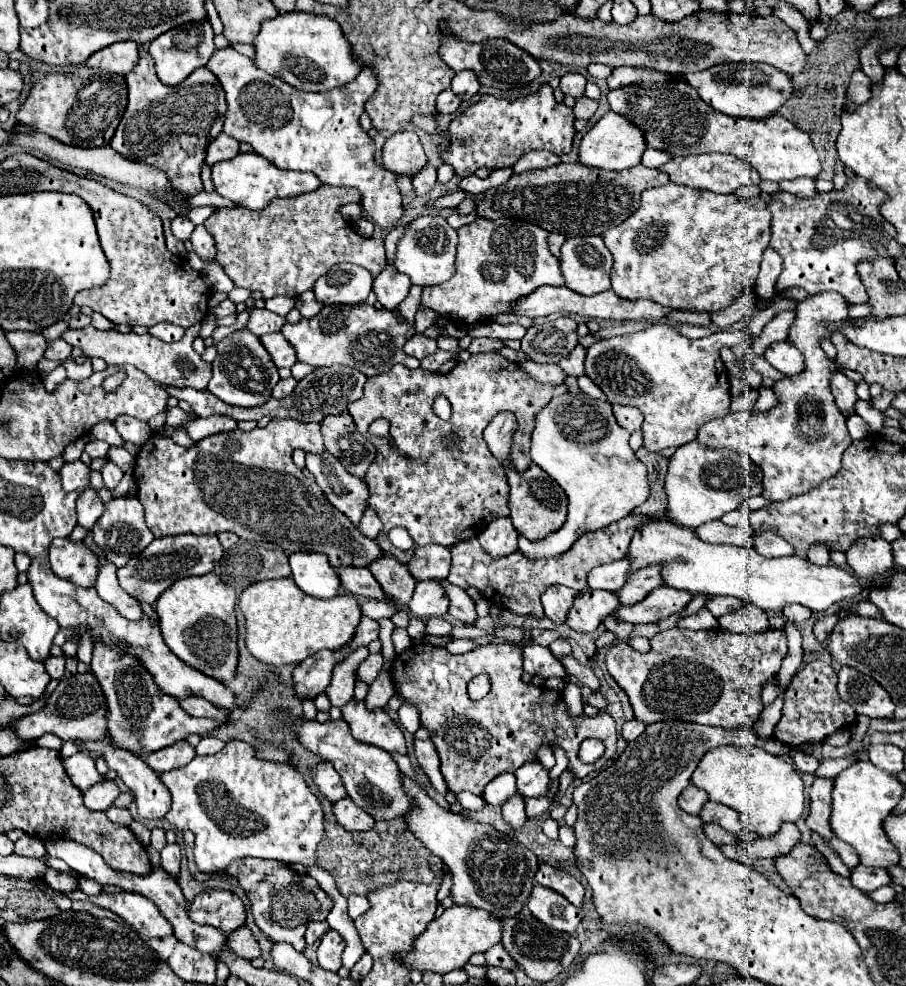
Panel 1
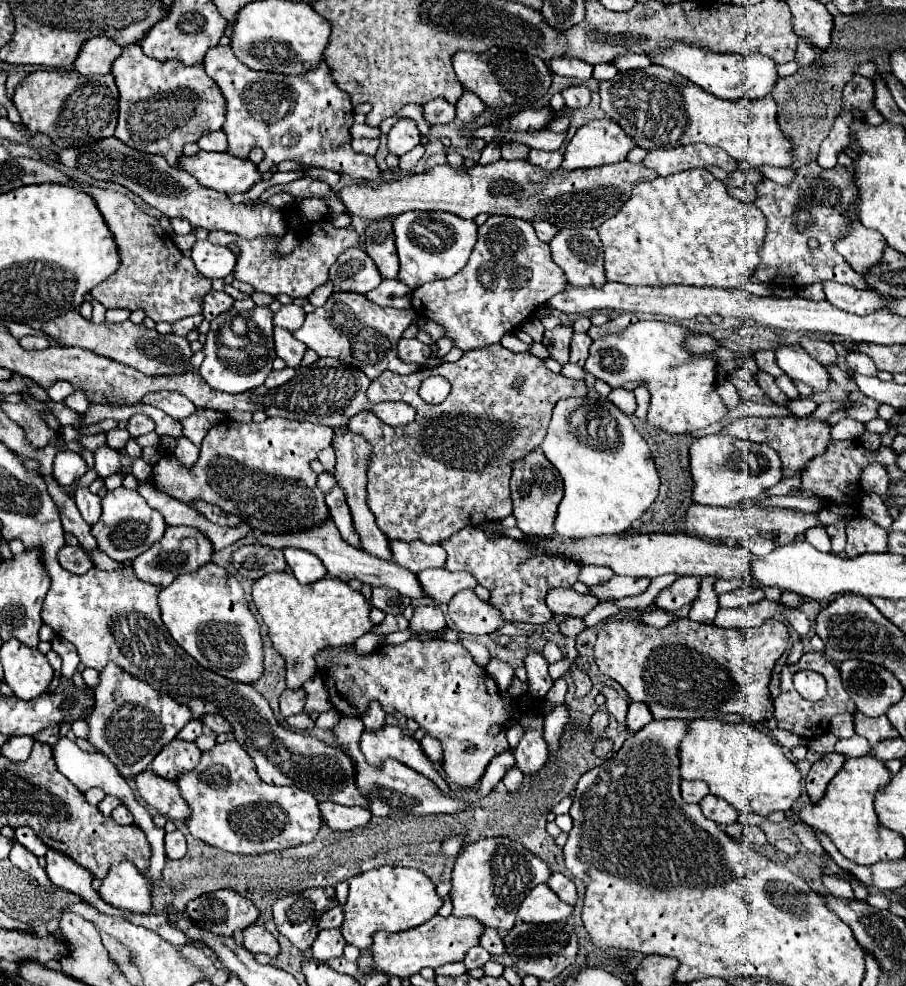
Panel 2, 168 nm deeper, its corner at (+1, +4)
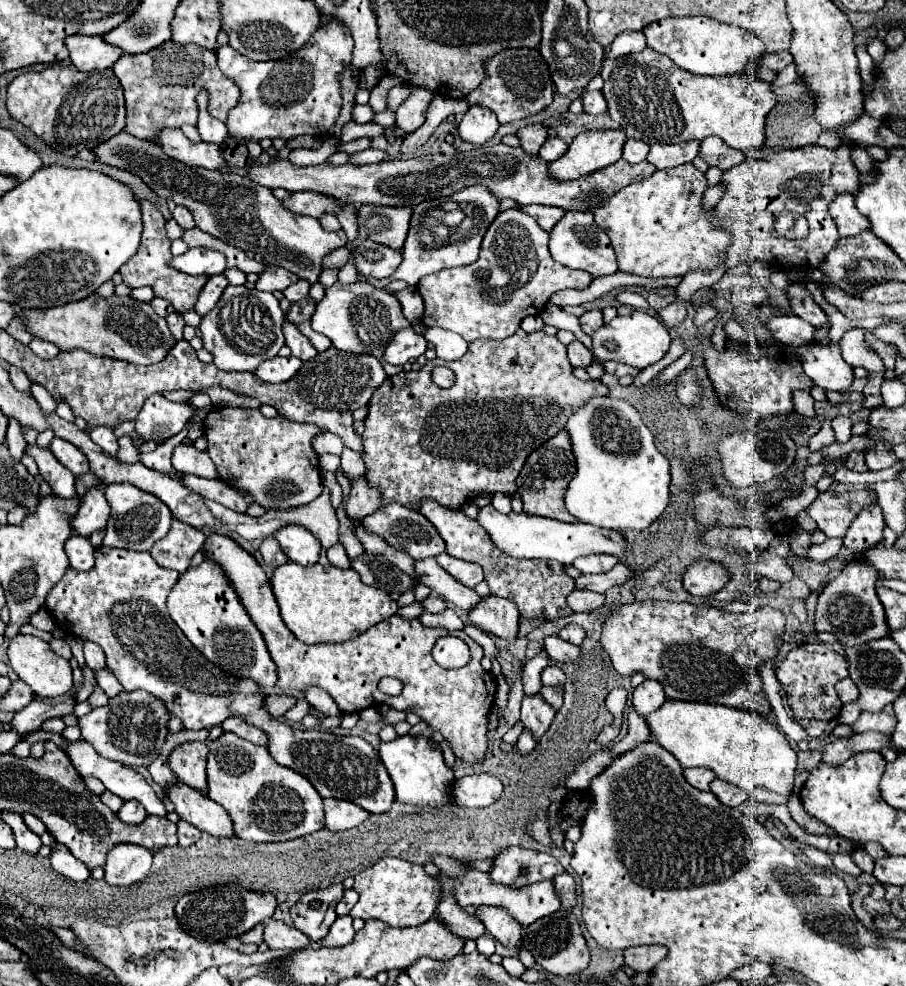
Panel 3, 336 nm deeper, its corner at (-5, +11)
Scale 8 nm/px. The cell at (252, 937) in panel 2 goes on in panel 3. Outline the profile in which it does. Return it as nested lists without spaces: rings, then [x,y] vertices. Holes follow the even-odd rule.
[[[271,920],[265,926],[265,942],[269,944],[269,948],[277,948],[277,950],[303,950],[311,944],[311,940],[297,928],[287,926],[285,922],[277,922]]]

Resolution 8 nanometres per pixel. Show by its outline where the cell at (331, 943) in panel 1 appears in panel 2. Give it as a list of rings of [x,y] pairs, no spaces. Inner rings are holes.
[[[327,929],[327,931],[319,931],[311,951],[313,951],[313,959],[317,961],[329,961],[335,957],[343,957],[343,949],[345,949],[347,941],[341,935],[341,929]]]

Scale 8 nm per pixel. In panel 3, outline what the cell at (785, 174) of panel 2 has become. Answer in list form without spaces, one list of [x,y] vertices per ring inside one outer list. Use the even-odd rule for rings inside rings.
[[[709,136],[707,140],[701,140],[699,156],[709,166],[717,166],[719,170],[729,170],[729,168],[733,168],[733,166],[737,166],[739,162],[745,160],[745,154],[741,150],[729,148],[721,138],[715,138],[715,136]]]

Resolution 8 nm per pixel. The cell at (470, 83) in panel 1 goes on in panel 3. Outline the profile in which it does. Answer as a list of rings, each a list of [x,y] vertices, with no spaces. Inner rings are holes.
[[[471,106],[465,112],[463,120],[459,122],[457,134],[463,142],[481,146],[495,136],[497,128],[499,128],[499,122],[497,122],[497,118],[493,116],[491,110],[481,108],[481,106]]]

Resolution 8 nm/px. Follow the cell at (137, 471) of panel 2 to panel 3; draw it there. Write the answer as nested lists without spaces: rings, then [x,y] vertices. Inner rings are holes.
[[[187,474],[185,478],[181,478],[183,484],[187,488],[191,488],[193,492],[197,492],[199,496],[205,496],[205,498],[211,498],[231,510],[239,510],[239,512],[245,512],[249,502],[237,492],[233,490],[231,486],[227,486],[225,482],[221,480],[207,480],[207,478],[199,478],[199,476],[191,476]]]

